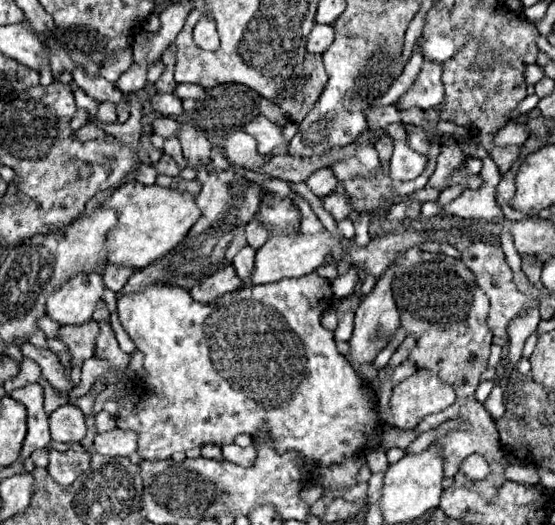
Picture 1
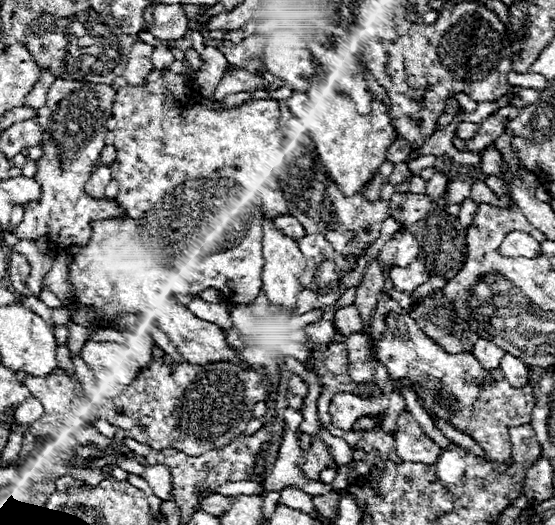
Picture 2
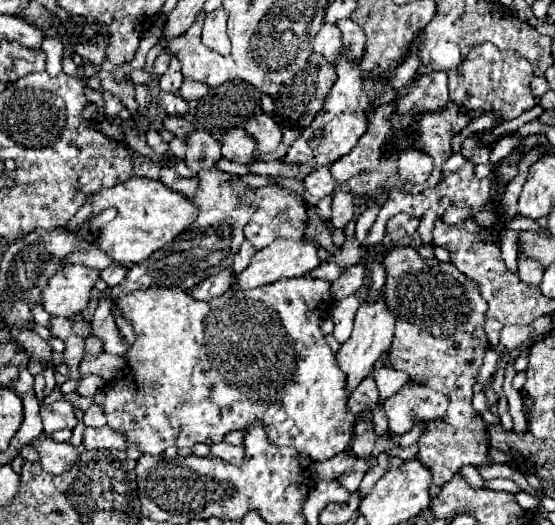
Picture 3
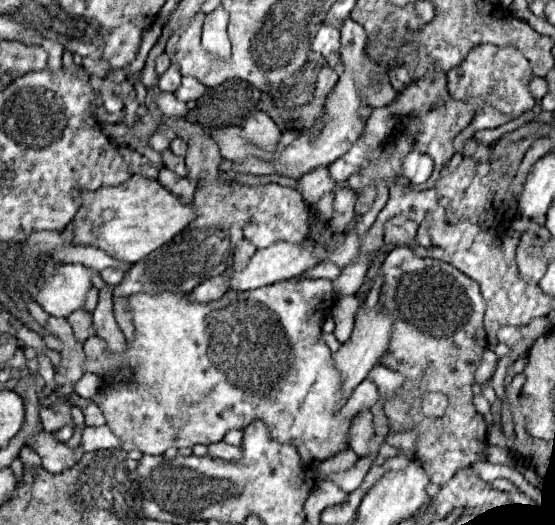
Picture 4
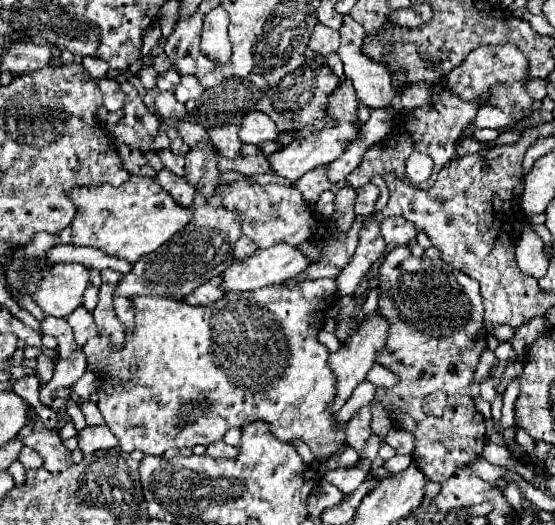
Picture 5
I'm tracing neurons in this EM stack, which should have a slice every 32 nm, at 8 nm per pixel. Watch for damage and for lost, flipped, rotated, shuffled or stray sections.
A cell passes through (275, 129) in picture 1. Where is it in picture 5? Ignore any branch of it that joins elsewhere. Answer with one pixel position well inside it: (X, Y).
(256, 128)

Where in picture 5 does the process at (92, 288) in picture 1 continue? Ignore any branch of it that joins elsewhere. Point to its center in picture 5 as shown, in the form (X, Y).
(61, 293)

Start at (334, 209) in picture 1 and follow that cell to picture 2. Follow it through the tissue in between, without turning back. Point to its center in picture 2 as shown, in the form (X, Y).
(323, 333)

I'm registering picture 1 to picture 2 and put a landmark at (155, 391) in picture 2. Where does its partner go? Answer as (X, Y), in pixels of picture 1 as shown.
(435, 352)

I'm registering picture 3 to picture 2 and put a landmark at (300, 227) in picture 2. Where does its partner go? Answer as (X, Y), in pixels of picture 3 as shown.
(242, 249)

